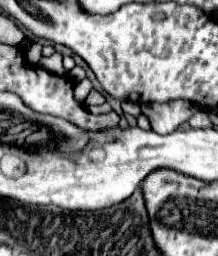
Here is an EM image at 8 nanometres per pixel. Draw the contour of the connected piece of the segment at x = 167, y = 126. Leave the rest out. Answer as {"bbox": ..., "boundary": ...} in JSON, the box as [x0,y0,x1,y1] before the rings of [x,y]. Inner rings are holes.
{"bbox":[143,101,197,133],"boundary":[[[169,101],[169,103],[143,105],[143,115],[149,117],[153,131],[157,131],[157,133],[173,133],[175,125],[189,121],[189,117],[195,111],[197,111],[195,105],[189,105],[189,101]]]}

